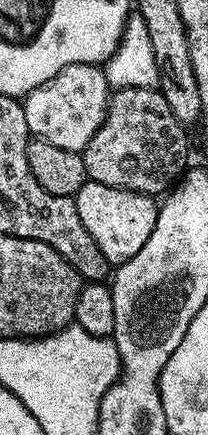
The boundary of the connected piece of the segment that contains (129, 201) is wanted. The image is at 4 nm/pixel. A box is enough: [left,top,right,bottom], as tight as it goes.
[73,180,159,266]

